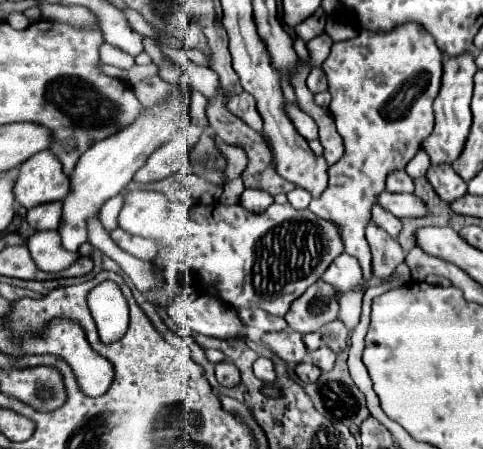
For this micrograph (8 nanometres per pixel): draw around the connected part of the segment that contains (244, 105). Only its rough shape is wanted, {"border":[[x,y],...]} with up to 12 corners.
{"border":[[250,93],[228,97],[226,107],[260,131],[262,117]]}

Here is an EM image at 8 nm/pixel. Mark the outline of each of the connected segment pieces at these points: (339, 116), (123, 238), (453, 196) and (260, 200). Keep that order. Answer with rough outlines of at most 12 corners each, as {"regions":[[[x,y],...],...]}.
{"regions":[[[424,27],[362,29],[322,69],[346,149],[308,209],[364,237],[386,175],[434,129]],[[116,227],[110,237],[130,255],[152,261],[160,245]],[[448,163],[430,165],[426,179],[446,203],[466,193]],[[244,189],[240,205],[262,213],[274,203],[266,191]]]}

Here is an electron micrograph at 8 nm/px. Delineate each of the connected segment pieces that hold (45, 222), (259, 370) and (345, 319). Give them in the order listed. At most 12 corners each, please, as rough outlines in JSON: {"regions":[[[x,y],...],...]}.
{"regions":[[[62,201],[32,207],[30,227],[58,229]],[[266,357],[254,361],[254,375],[264,383],[274,383],[276,373]],[[364,291],[340,299],[340,321],[352,331],[360,321]]]}

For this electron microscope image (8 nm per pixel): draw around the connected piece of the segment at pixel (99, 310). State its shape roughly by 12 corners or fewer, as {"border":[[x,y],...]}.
{"border":[[114,281],[88,293],[102,343],[128,329],[128,303]]}

